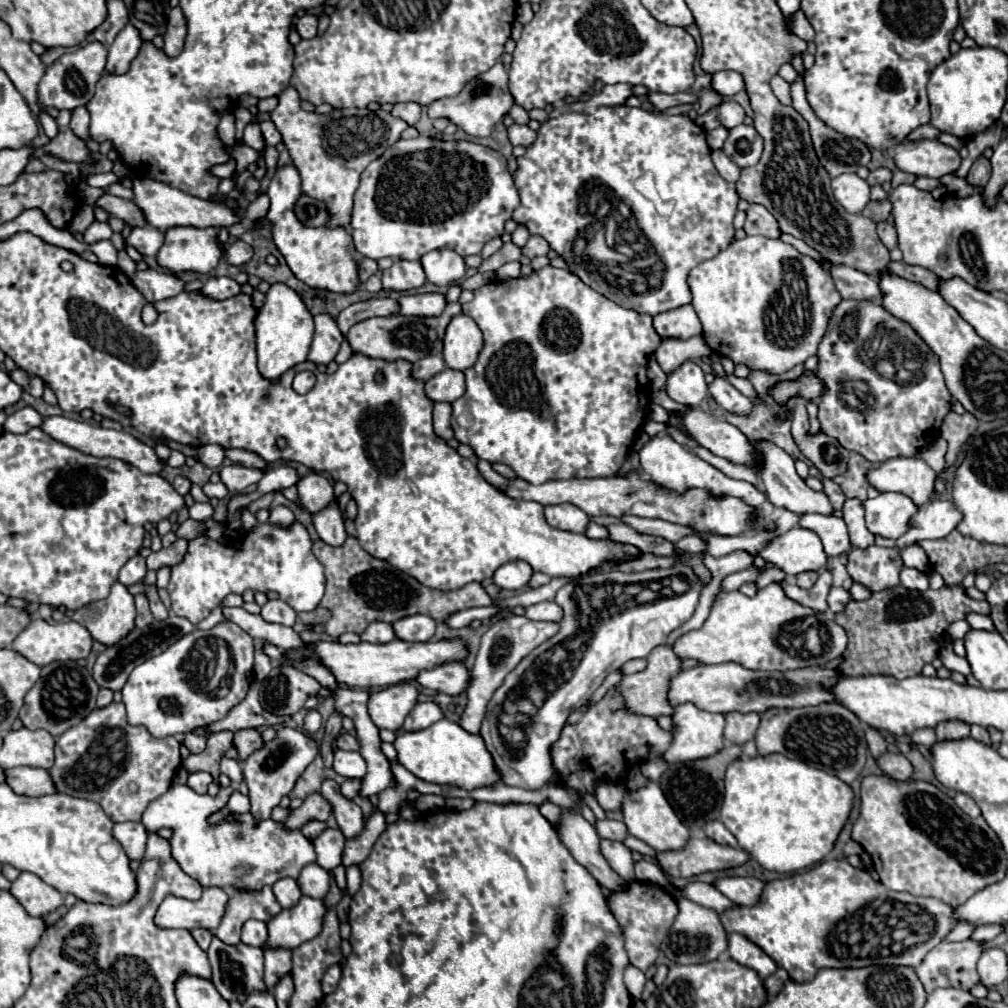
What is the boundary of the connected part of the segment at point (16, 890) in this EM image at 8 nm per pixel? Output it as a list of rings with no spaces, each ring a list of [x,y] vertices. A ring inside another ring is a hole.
[[[20,873],[12,883],[10,893],[22,903],[22,907],[36,917],[44,917],[64,903],[64,895],[44,883],[34,873]]]

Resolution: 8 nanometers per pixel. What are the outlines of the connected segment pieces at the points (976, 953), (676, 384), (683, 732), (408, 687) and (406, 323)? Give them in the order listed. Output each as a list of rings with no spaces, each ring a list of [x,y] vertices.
[[[966,939],[966,941],[942,941],[940,945],[936,945],[920,963],[920,967],[916,967],[916,973],[926,989],[926,993],[932,993],[938,987],[954,987],[954,989],[964,989],[964,991],[972,991],[976,985],[980,985],[980,977],[978,977],[978,959],[982,955],[984,947],[980,941],[974,939]]]
[[[692,361],[682,363],[676,371],[668,375],[666,393],[672,401],[680,405],[698,407],[708,395],[708,385],[704,381],[702,369]]]
[[[684,703],[678,705],[674,711],[674,741],[668,747],[668,751],[664,753],[664,759],[668,763],[680,763],[680,761],[694,761],[694,759],[704,759],[704,757],[712,757],[718,751],[722,751],[724,747],[724,715],[720,713],[710,713],[704,711],[700,707],[696,707],[694,703]]]
[[[414,683],[392,685],[370,695],[368,715],[378,729],[400,731],[406,715],[416,705],[418,691]]]
[[[390,315],[390,317],[372,317],[364,323],[356,323],[352,331],[348,331],[348,343],[354,353],[364,353],[374,359],[406,359],[418,361],[428,355],[442,355],[444,349],[444,333],[450,323],[450,315],[440,317],[406,317],[406,315]]]

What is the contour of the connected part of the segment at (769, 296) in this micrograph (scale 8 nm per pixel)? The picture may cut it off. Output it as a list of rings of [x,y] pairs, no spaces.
[[[748,235],[736,239],[716,257],[700,263],[688,275],[692,305],[702,321],[702,337],[716,355],[730,357],[734,365],[746,365],[750,371],[768,371],[782,375],[808,357],[816,355],[818,343],[826,333],[828,319],[842,295],[836,291],[832,277],[810,257],[800,255],[792,245],[780,239]]]

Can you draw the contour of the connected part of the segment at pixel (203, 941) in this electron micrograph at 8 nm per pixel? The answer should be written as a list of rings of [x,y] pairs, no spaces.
[[[192,929],[190,933],[192,933],[192,937],[196,939],[196,943],[200,945],[202,951],[206,951],[210,947],[210,941],[212,941],[212,933],[210,931],[206,931],[206,929]]]

